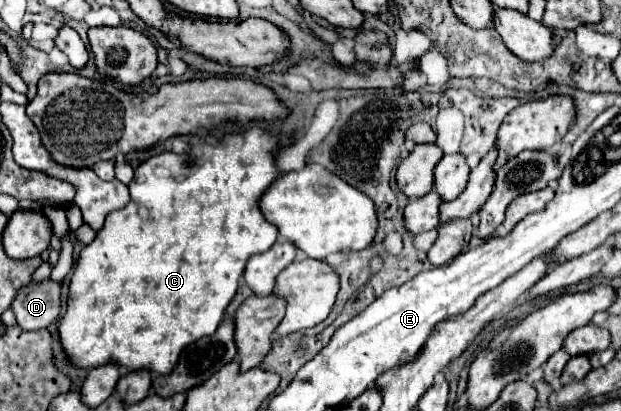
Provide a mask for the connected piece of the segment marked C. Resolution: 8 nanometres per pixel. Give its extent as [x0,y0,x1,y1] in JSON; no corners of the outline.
[59,128,293,374]

